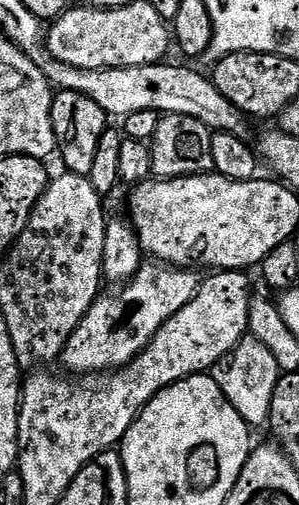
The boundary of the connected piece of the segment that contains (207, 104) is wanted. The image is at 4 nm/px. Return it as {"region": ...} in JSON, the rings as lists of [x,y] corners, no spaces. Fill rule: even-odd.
{"region":[[[46,58],[41,61],[41,66],[42,71],[50,79],[51,85],[57,86],[61,91],[84,93],[86,97],[97,102],[110,118],[114,118],[114,116],[125,118],[141,112],[157,112],[168,116],[196,118],[196,122],[204,122],[214,132],[238,134],[243,131],[241,129],[242,123],[244,123],[242,113],[239,112],[235,104],[228,102],[228,98],[224,98],[224,94],[220,94],[220,90],[209,75],[201,76],[194,68],[181,68],[178,64],[170,63],[149,64],[139,68],[107,68],[104,71],[84,71],[76,67],[64,66],[59,60]]]}

